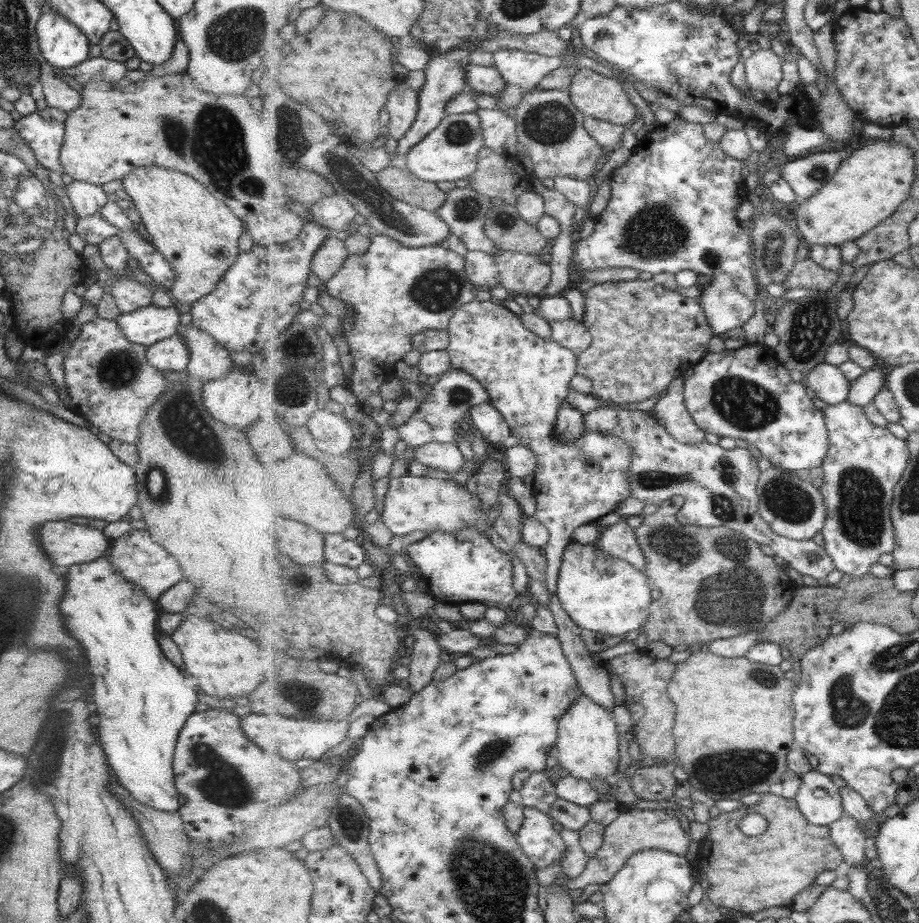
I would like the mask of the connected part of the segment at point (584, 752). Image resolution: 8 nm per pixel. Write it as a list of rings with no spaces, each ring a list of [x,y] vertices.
[[[581,695],[564,717],[561,717],[555,756],[561,768],[574,777],[585,779],[592,784],[597,779],[609,780],[613,774],[619,772],[616,769],[621,760],[619,746],[621,744],[612,711],[593,702],[587,695]]]

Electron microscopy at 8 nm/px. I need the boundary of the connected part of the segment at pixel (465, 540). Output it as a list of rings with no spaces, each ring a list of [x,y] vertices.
[[[463,528],[456,533],[428,532],[424,539],[410,544],[404,552],[408,553],[418,569],[417,572],[425,581],[428,595],[437,599],[439,603],[462,604],[473,601],[477,603],[492,602],[496,606],[500,606],[511,604],[518,596],[514,586],[512,558],[501,549],[495,548],[489,539],[477,529]]]

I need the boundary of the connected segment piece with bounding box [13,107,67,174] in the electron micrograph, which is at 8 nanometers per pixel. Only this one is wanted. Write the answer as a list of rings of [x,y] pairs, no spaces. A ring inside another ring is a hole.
[[[46,107],[44,110],[35,110],[32,114],[21,116],[13,126],[17,134],[33,153],[34,159],[48,171],[63,173],[60,170],[58,154],[64,122],[67,114],[57,109]]]

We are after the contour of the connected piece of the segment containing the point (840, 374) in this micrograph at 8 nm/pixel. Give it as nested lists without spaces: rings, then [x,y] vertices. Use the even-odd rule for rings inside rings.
[[[827,361],[818,364],[804,382],[827,405],[840,405],[850,393],[851,382],[844,371]]]

